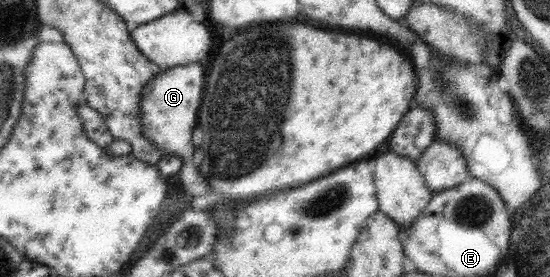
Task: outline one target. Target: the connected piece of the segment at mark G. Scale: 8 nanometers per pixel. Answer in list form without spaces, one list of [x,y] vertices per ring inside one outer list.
[[[190,62],[189,64],[181,64],[162,69],[157,75],[153,76],[149,84],[145,85],[141,95],[141,119],[142,133],[145,138],[148,138],[153,144],[156,144],[160,149],[163,149],[165,154],[174,152],[181,158],[182,167],[180,168],[179,180],[183,184],[183,188],[193,194],[191,198],[199,196],[207,196],[212,192],[208,178],[198,169],[199,163],[195,163],[196,147],[192,143],[192,134],[194,133],[197,124],[197,116],[199,114],[199,102],[201,102],[201,92],[203,92],[203,82],[205,82],[205,72],[199,62]]]

